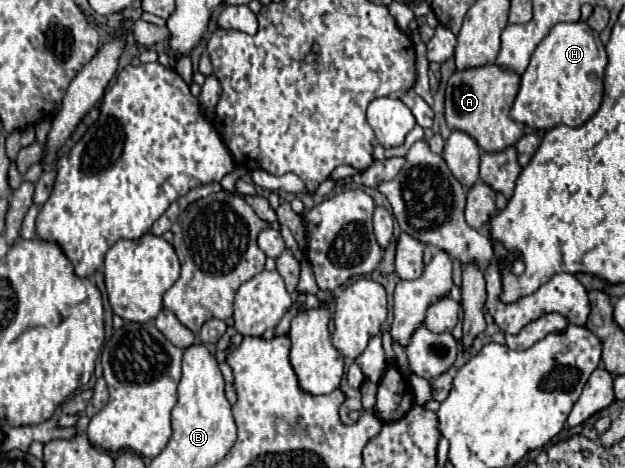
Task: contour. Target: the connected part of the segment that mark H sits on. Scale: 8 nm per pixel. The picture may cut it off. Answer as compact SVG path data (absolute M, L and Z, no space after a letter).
M585 21L557 23L531 55L531 63L521 75L521 89L511 107L511 119L533 129L555 125L579 127L591 119L603 99L603 71L607 67L605 45L599 33Z

